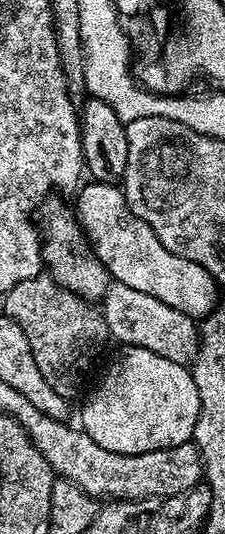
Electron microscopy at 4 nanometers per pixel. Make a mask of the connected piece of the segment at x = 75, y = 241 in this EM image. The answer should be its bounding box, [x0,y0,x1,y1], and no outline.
[40,197,111,304]

